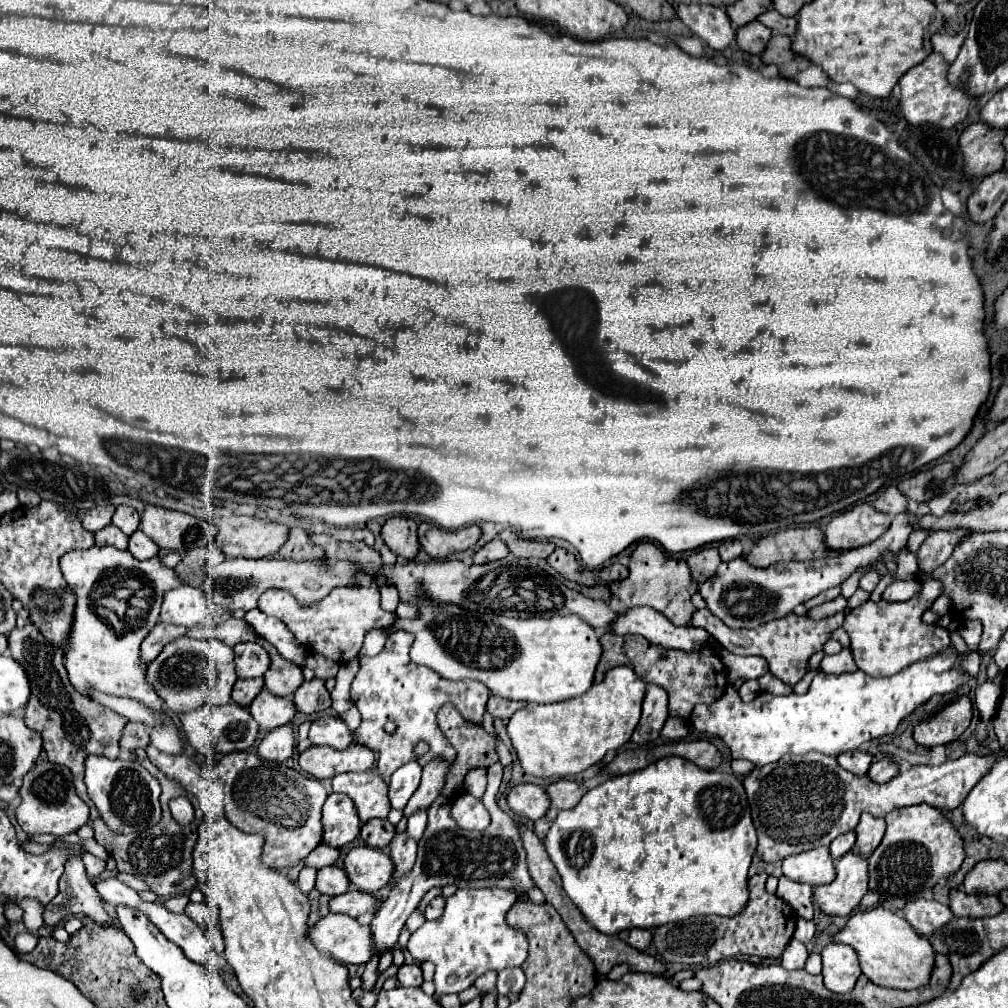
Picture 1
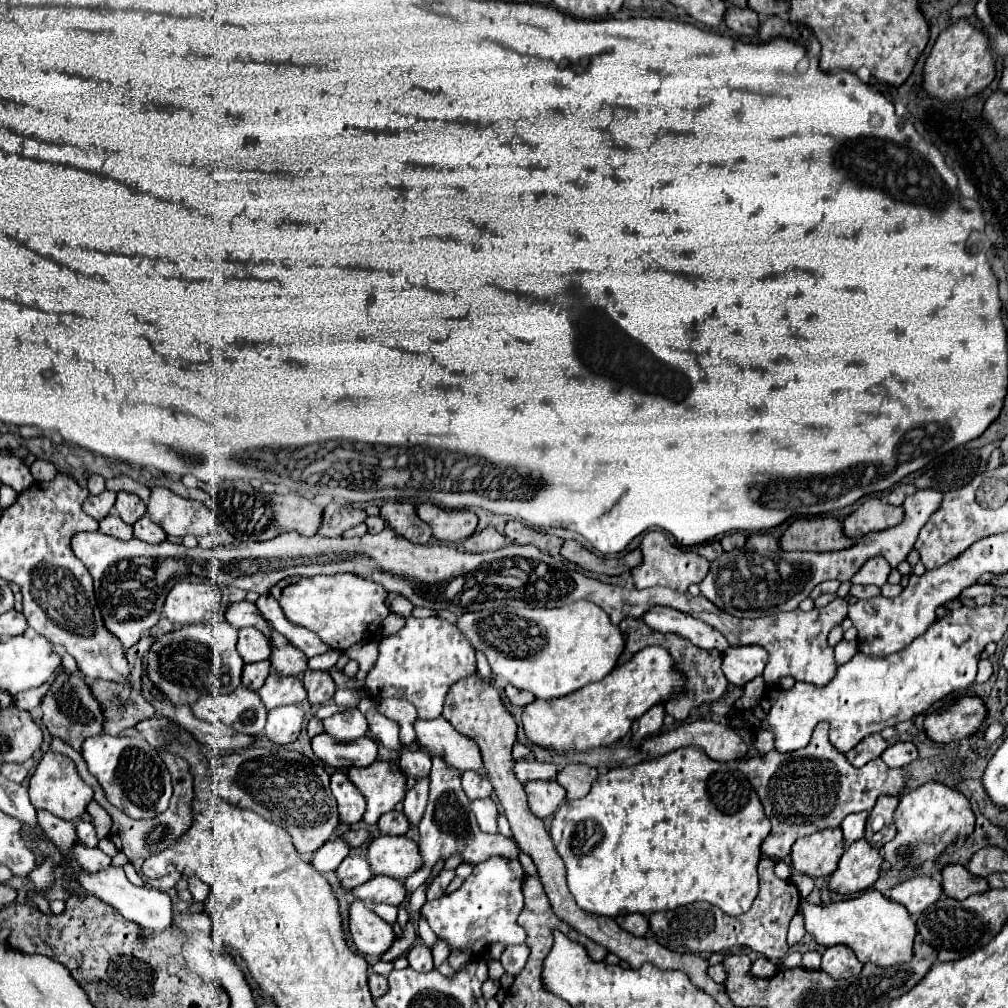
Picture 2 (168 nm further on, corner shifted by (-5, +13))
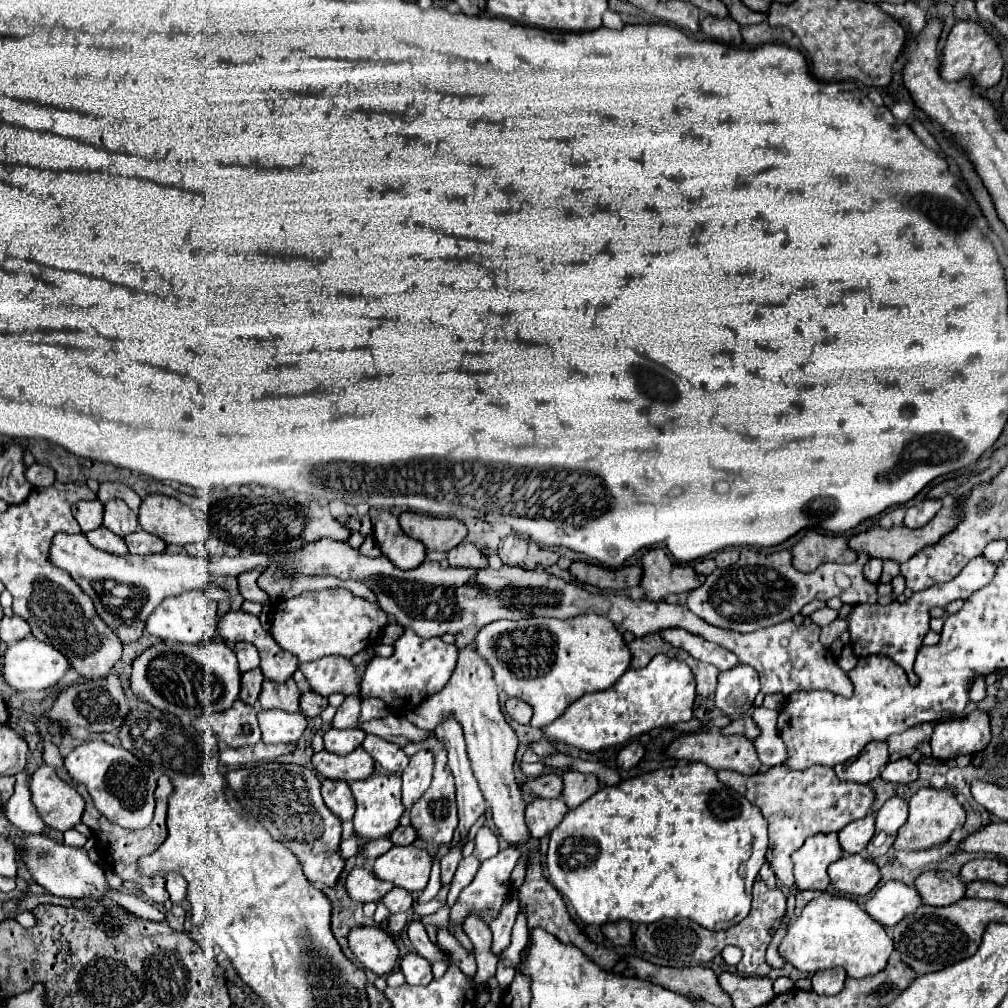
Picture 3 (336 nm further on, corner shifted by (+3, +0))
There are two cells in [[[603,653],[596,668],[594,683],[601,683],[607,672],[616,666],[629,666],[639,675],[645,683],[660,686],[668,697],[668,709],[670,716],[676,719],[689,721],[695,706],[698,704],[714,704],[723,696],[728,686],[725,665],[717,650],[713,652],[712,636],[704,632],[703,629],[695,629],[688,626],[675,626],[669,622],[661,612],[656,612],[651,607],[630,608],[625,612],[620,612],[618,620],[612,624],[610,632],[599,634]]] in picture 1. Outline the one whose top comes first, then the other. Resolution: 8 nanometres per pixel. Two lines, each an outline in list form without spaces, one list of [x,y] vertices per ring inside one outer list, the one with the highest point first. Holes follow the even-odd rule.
[[[636,607],[620,612],[610,632],[618,636],[643,636],[651,644],[683,652],[697,652],[702,647],[714,644],[712,636],[703,629],[675,626],[651,607]]]
[[[612,632],[599,634],[603,653],[596,668],[594,683],[601,683],[607,672],[616,666],[629,666],[645,683],[660,686],[668,697],[670,716],[689,721],[695,706],[714,704],[723,696],[728,686],[725,665],[717,650],[713,647],[702,647],[697,652],[683,652],[651,644],[643,636],[618,636]]]

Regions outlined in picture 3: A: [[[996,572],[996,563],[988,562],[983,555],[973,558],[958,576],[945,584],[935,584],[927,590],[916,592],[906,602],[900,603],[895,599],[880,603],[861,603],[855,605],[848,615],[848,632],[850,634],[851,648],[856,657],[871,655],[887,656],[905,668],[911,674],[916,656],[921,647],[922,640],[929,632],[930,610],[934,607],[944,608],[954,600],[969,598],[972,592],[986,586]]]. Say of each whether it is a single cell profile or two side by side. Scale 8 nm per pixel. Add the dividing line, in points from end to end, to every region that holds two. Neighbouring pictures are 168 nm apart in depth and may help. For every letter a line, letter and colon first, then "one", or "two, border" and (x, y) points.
A: one

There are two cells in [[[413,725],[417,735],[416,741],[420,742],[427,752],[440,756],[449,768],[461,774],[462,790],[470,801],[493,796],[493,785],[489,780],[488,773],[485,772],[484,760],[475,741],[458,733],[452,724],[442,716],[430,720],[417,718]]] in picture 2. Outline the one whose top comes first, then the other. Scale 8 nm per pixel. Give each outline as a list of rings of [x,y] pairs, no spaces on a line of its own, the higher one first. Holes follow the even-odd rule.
[[[442,716],[430,720],[417,718],[413,725],[416,741],[420,742],[427,752],[440,756],[449,768],[459,774],[475,771],[489,780],[480,748],[475,741],[458,733],[447,719]]]
[[[465,771],[461,774],[461,786],[470,801],[491,798],[494,794],[491,780],[484,779],[475,771]]]

